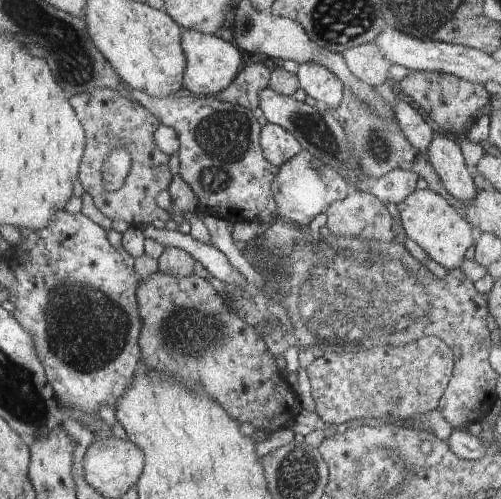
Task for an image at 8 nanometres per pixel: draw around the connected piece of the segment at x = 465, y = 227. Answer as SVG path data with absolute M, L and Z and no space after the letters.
M429 187L413 192L405 202L398 205L396 213L399 214L408 237L421 249L426 250L429 258L437 261L449 272L459 270L467 256L467 250L476 244L473 240L472 224L463 212L457 210L443 195L431 191Z

